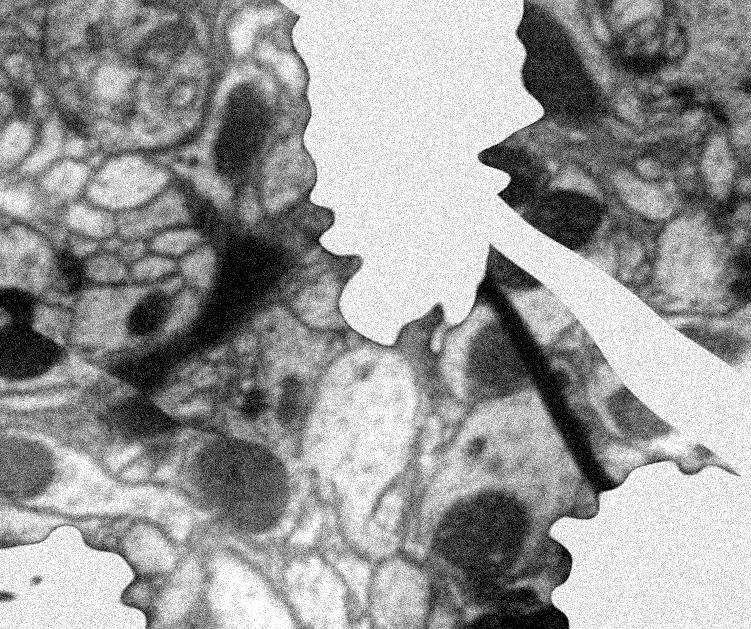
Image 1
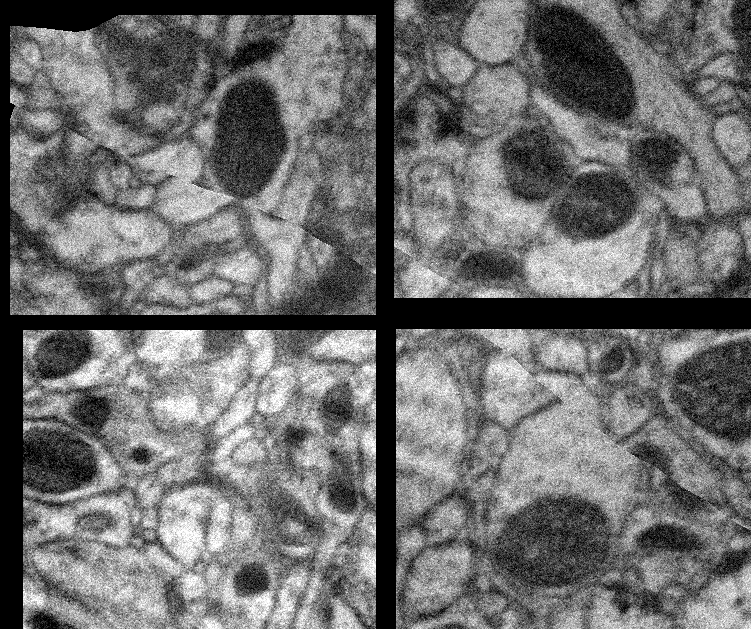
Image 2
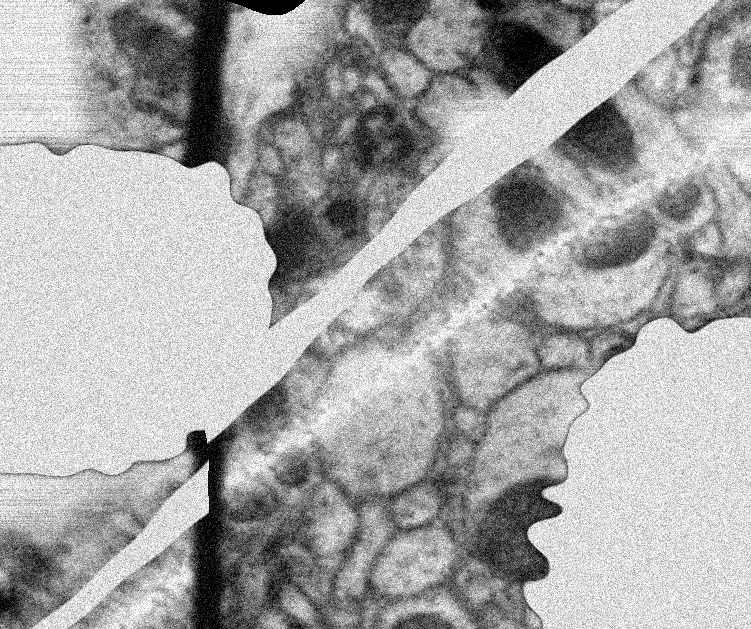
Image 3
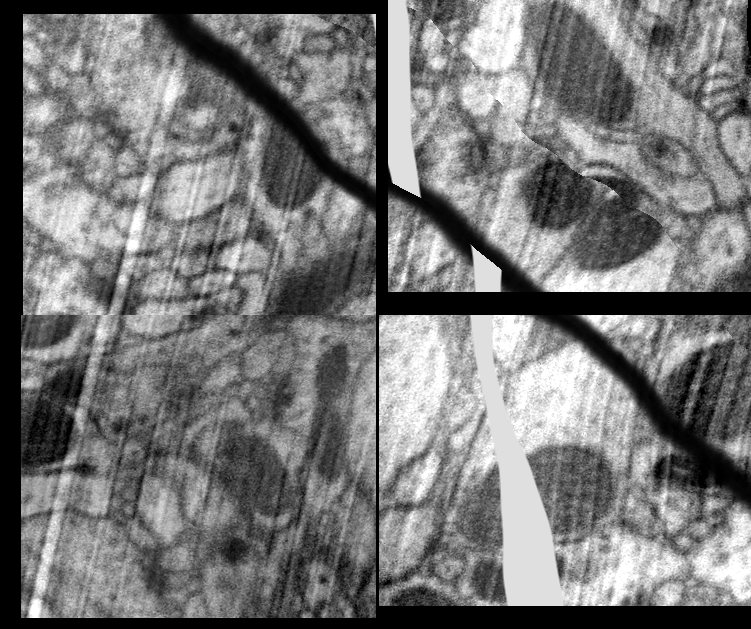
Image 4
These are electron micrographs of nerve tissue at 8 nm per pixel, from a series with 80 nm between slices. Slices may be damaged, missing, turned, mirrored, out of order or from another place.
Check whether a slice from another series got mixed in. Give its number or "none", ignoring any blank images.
none

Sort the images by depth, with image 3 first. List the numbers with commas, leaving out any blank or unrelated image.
3, 2, 4, 1

